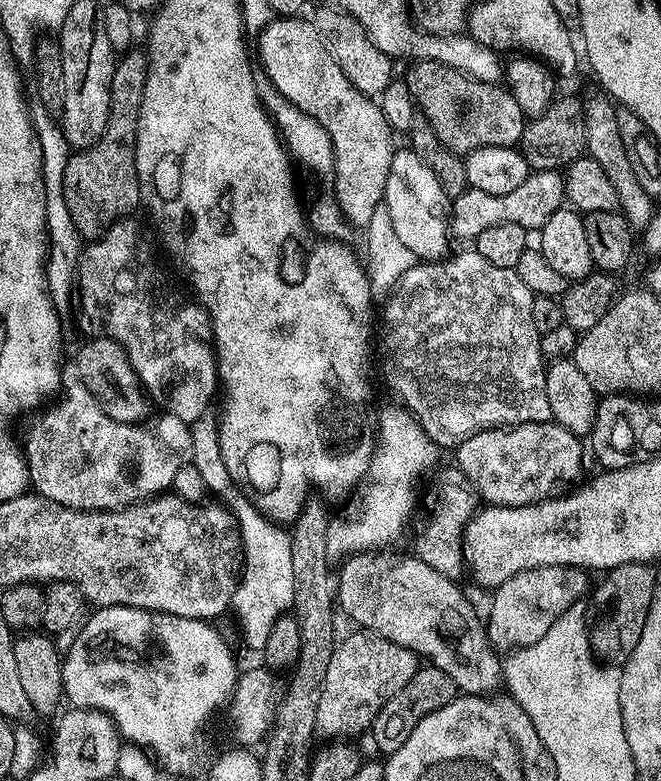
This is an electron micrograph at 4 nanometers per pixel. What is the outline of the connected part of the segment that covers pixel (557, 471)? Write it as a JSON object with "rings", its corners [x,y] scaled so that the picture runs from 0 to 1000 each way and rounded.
{"rings":[[[834,538],[826,542],[790,542],[779,545],[758,545],[755,548],[738,548],[734,552],[726,552],[720,557],[714,557],[711,561],[700,565],[700,567],[691,570],[688,581],[693,589],[693,594],[697,602],[702,604],[700,609],[714,622],[720,626],[725,636],[740,647],[749,649],[782,650],[787,647],[802,647],[817,644],[818,640],[834,639],[840,636],[856,620],[862,620],[871,616],[879,604],[884,594],[884,579],[887,584],[887,576],[880,574],[882,565],[867,557],[865,553],[856,551],[855,547]]]}

